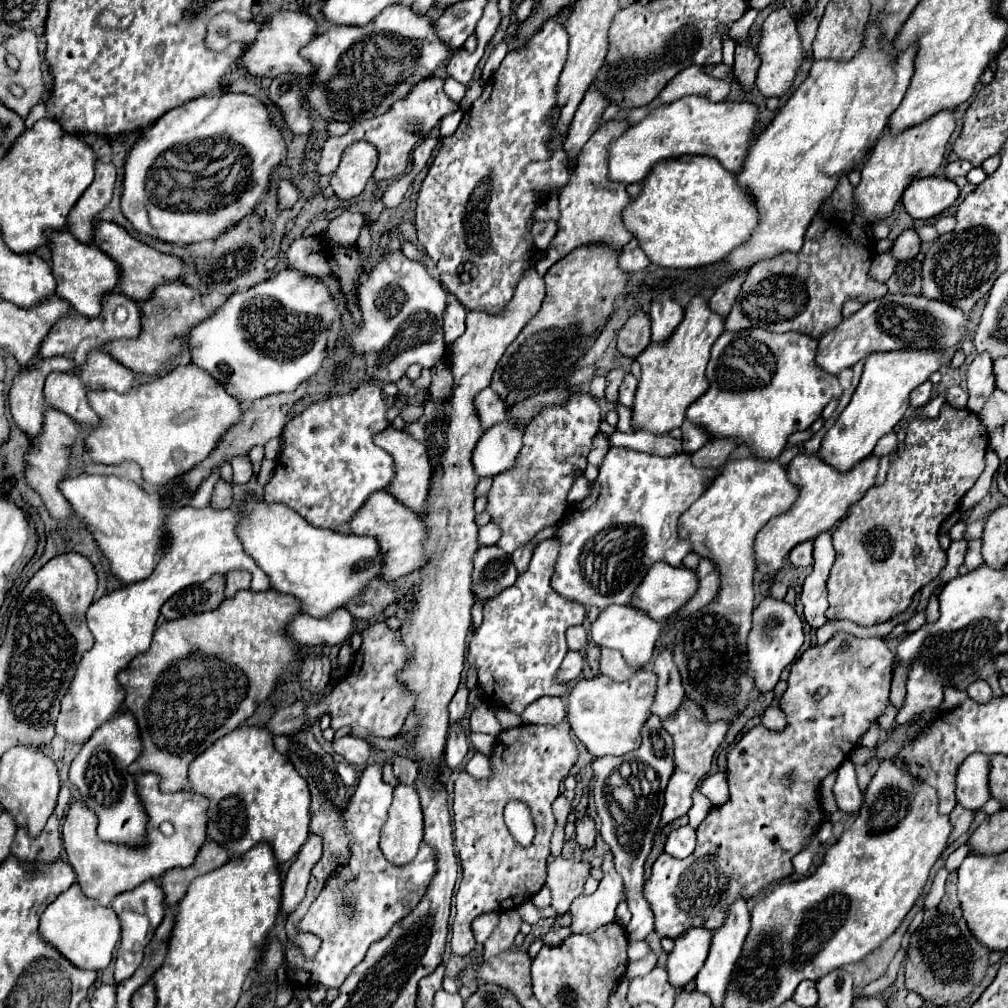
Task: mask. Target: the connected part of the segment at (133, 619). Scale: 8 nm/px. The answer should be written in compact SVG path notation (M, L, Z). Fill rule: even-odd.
M209 504L205 508L183 506L173 510L165 520L165 528L169 532L165 558L161 558L155 572L147 580L109 592L89 606L87 624L95 638L95 644L89 652L83 654L71 688L61 700L61 712L55 722L57 736L61 736L69 744L85 744L91 732L95 732L99 724L107 722L121 708L125 690L119 684L117 674L125 670L137 654L149 650L159 610L169 596L191 584L207 582L215 574L225 576L235 570L247 570L253 574L253 592L271 588L269 576L259 570L253 558L243 550L243 544L235 532L239 522L243 520L243 516L239 514L243 514L239 506L217 510Z

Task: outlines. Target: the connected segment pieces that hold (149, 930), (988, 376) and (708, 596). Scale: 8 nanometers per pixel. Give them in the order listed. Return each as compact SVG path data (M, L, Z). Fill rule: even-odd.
M147 880L147 882L139 884L135 890L121 892L115 896L111 908L117 912L121 926L123 926L121 944L119 944L117 958L115 958L115 982L121 982L127 976L131 976L137 970L137 966L141 964L143 948L147 946L151 934L155 932L155 928L163 920L163 902L165 902L163 898L165 898L165 894L163 894L163 888L157 880ZM147 934L149 934L149 938L147 938Z
M981 352L967 368L967 392L969 392L967 408L979 414L979 410L983 408L993 390L995 390L993 360L987 352Z
M701 558L697 572L699 572L699 596L695 596L695 600L691 600L691 604L687 604L687 608L683 612L679 612L679 616L687 616L687 614L703 608L711 600L715 600L715 596L719 594L721 574L719 574L717 564L709 558Z

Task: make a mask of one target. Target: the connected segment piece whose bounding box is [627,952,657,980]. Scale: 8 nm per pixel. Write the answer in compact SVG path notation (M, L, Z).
M651 952L645 960L639 960L639 962L629 962L629 966L627 966L627 978L629 980L633 980L633 978L637 978L637 976L645 976L647 972L649 972L649 968L651 966L655 966L657 964L657 958L655 958L655 954Z

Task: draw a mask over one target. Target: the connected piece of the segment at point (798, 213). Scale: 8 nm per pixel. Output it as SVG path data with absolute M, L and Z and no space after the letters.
M871 18L865 24L861 48L851 60L815 60L801 86L793 92L787 104L779 108L767 130L751 144L743 170L737 174L737 180L743 188L747 188L751 196L755 196L761 220L747 246L737 248L737 252L723 260L723 264L707 268L709 272L717 272L719 276L723 276L727 272L745 270L749 268L749 264L755 264L763 258L777 256L781 250L799 252L813 216L819 212L823 202L835 192L839 178L857 168L867 158L869 150L887 128L889 116L901 104L915 64L915 46L909 46L907 50L899 52L899 56L891 56L891 42L887 44L883 32L879 32L877 20L879 18Z

